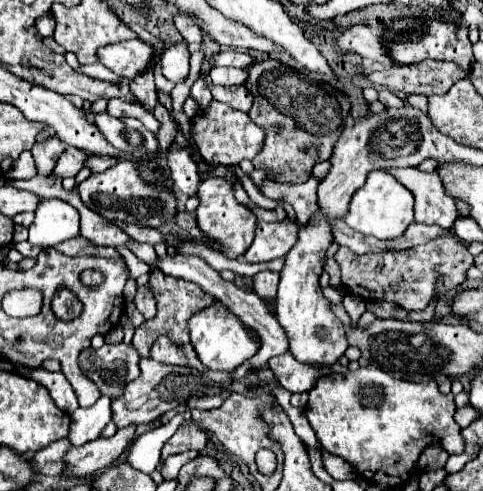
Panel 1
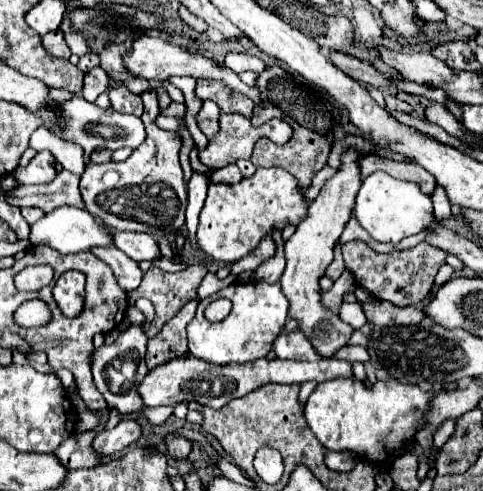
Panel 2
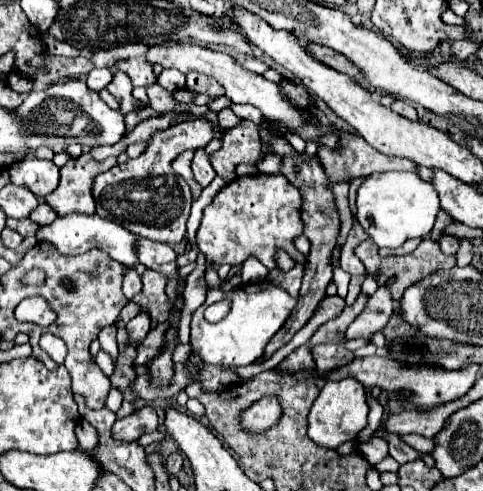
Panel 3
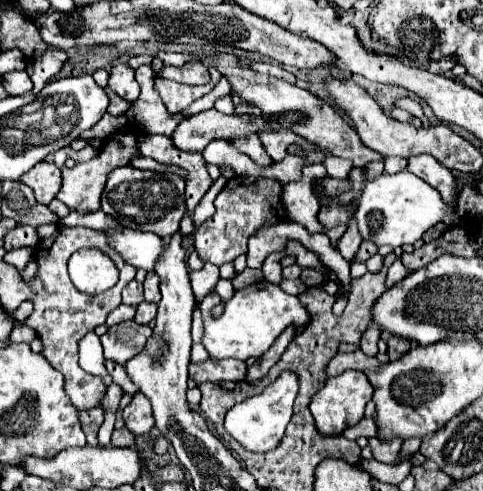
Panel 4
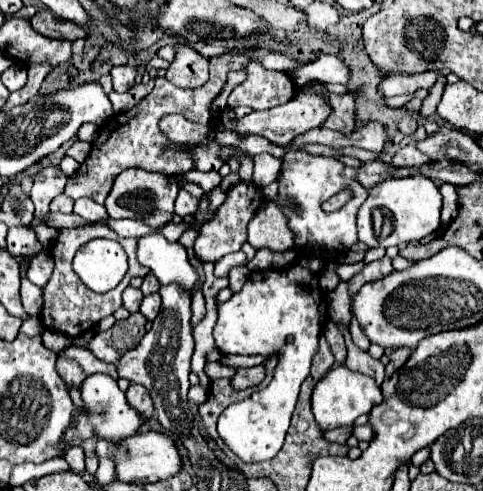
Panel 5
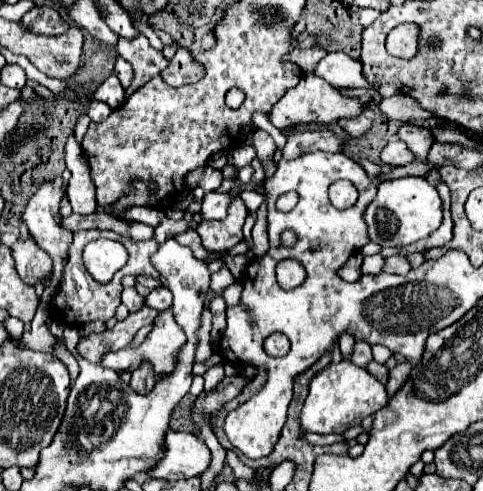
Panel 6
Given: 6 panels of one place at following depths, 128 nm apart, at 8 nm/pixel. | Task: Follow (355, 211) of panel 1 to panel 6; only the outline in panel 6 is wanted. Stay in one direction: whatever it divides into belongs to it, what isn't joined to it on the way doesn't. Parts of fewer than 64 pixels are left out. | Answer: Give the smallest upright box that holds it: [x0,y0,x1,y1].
[364,178,442,248]

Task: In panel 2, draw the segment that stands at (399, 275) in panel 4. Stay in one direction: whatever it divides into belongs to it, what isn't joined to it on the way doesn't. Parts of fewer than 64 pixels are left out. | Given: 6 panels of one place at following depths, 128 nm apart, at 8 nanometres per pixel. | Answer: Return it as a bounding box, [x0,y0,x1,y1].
[280,148,374,358]

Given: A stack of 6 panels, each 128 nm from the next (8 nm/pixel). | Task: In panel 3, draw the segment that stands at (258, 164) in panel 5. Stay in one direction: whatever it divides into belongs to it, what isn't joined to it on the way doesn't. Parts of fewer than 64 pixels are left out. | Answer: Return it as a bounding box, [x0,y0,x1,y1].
[210,120,260,180]

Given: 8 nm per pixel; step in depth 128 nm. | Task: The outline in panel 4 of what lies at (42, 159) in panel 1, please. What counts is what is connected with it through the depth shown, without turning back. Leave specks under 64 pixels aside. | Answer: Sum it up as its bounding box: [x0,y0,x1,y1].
[20,160,62,204]

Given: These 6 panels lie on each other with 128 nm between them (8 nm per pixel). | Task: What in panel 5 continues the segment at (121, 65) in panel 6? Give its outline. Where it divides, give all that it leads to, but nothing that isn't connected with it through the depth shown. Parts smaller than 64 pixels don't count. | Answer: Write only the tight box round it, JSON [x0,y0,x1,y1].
[110,64,136,92]

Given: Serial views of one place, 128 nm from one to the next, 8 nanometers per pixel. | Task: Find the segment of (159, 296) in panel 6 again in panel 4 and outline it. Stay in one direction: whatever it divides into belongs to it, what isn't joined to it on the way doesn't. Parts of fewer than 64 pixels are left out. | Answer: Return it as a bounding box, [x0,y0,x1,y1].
[134,302,156,324]

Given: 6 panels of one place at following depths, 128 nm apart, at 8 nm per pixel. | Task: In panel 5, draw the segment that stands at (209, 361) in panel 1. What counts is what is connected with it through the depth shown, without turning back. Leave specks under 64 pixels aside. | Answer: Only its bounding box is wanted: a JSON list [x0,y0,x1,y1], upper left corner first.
[212,256,326,462]

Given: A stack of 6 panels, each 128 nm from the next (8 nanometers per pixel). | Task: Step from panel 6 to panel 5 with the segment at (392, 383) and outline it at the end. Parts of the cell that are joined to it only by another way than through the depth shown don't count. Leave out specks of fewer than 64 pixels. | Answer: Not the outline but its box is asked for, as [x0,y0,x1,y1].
[386,348,410,376]

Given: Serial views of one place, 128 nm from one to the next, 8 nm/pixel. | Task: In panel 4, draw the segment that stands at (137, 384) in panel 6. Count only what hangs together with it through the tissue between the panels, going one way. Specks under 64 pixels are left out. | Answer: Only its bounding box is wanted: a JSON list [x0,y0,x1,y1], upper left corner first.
[122,394,154,436]

